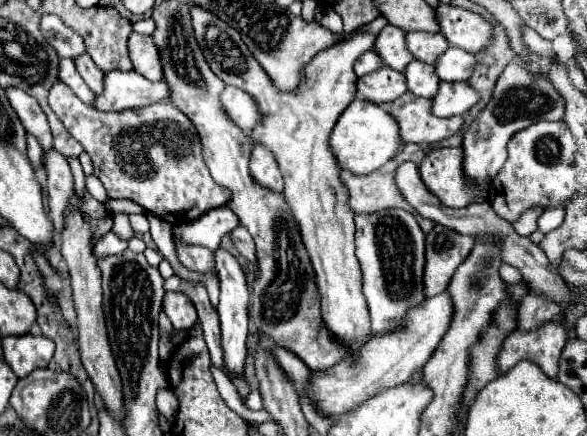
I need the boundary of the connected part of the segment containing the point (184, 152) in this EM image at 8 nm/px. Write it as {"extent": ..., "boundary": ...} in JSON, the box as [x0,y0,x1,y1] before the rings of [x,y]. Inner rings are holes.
{"extent":[49,83,231,225],"boundary":[[[55,83],[49,91],[49,107],[63,121],[65,129],[89,153],[95,175],[105,185],[109,197],[131,199],[131,201],[139,203],[151,215],[163,217],[171,225],[195,221],[209,209],[223,207],[229,203],[229,199],[231,199],[229,189],[217,185],[211,179],[211,175],[207,173],[207,167],[201,157],[203,147],[201,147],[195,127],[179,109],[175,109],[175,105],[155,103],[155,105],[147,105],[143,109],[125,109],[125,111],[117,111],[117,113],[103,113],[103,111],[97,111],[97,109],[85,105],[65,83]]]}

